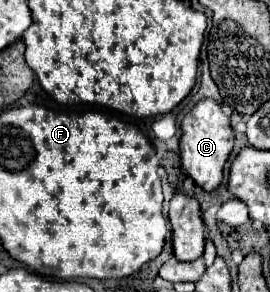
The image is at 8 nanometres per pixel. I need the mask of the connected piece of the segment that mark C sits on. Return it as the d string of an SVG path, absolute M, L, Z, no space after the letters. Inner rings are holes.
M209 98L201 100L183 118L181 130L183 130L183 134L181 134L181 166L183 166L183 170L205 192L217 190L223 180L223 168L225 168L225 162L233 150L233 140L235 140L229 118L223 114L221 104L215 100L209 100Z

